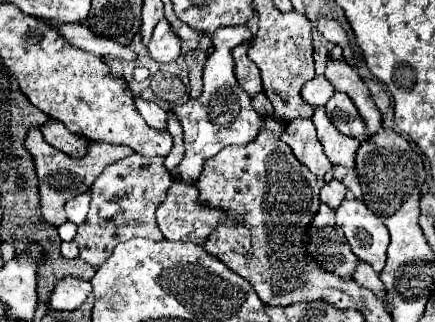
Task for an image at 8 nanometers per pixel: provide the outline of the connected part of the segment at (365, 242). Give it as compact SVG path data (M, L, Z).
M344 200L336 208L336 224L344 230L352 252L380 274L386 264L386 248L390 242L388 228L362 200Z

